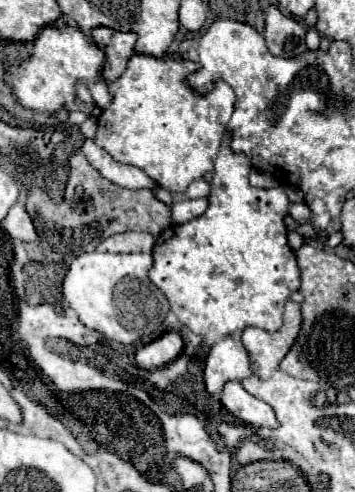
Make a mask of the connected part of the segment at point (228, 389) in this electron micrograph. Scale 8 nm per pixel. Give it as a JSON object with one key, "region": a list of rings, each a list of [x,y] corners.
{"region":[[[234,380],[228,382],[222,390],[222,404],[242,422],[252,424],[252,426],[268,426],[268,428],[278,428],[280,422],[272,410],[272,406],[268,406],[266,402],[258,400],[256,396],[248,394],[244,390],[244,386]]]}

